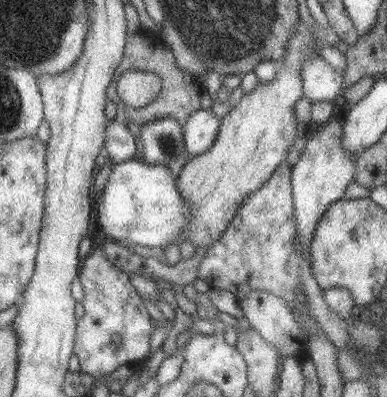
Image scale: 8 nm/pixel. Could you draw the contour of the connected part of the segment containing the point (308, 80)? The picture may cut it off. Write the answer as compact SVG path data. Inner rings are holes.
M319 56L308 57L300 65L302 96L308 102L330 102L341 95L341 71L334 69Z

